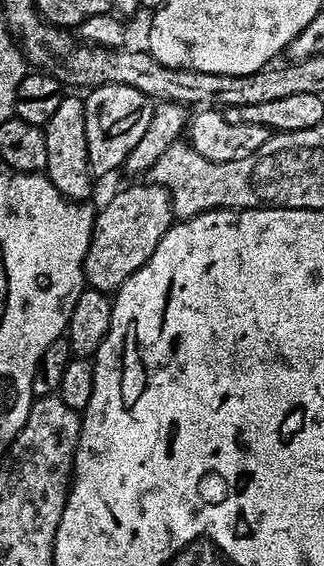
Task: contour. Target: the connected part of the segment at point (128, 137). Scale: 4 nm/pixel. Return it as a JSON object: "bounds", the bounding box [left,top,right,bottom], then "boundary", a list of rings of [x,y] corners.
{"bounds":[84,82,155,175],"boundary":[[[113,82],[107,86],[95,86],[85,95],[86,111],[84,128],[88,132],[88,160],[95,175],[110,174],[125,163],[128,152],[136,148],[140,136],[152,120],[155,103],[140,88],[123,82]]]}

